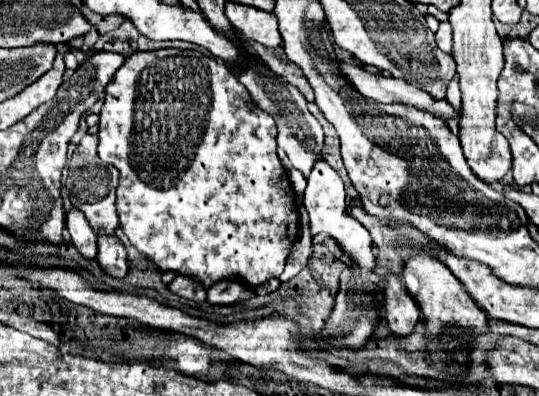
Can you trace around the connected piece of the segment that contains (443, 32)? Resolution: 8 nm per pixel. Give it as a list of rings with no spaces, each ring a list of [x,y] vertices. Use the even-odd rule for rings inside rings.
[[[444,21],[439,24],[439,28],[435,33],[435,40],[441,50],[451,54],[453,48],[453,32],[449,21]]]

